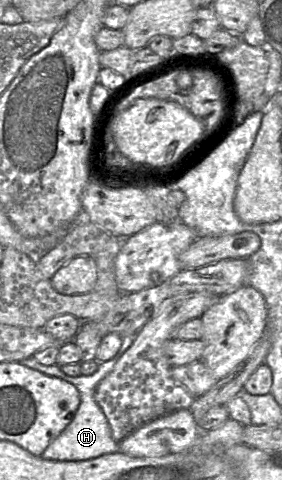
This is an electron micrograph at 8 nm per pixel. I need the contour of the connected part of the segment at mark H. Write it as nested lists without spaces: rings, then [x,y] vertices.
[[[135,335],[122,336],[122,344],[116,355],[108,361],[100,362],[98,369],[89,376],[68,376],[62,372],[58,364],[42,365],[33,357],[19,361],[19,363],[28,368],[39,371],[48,376],[59,378],[74,385],[80,393],[80,405],[72,421],[68,424],[65,430],[49,444],[40,456],[41,458],[51,461],[83,461],[119,451],[119,443],[112,437],[107,418],[95,401],[94,395],[97,385],[113,370],[116,362],[125,353],[125,351],[131,347],[134,339]]]

